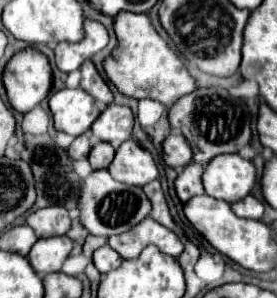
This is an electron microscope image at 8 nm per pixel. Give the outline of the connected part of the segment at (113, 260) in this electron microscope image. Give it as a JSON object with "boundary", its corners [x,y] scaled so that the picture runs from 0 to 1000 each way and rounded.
{"boundary":[[[365,826],[365,832],[350,832],[343,846],[336,846],[336,886],[343,886],[343,899],[365,913],[365,919],[386,919],[394,906],[408,906],[408,899],[422,899],[430,886],[444,879],[444,866],[401,832],[401,826]]]}

